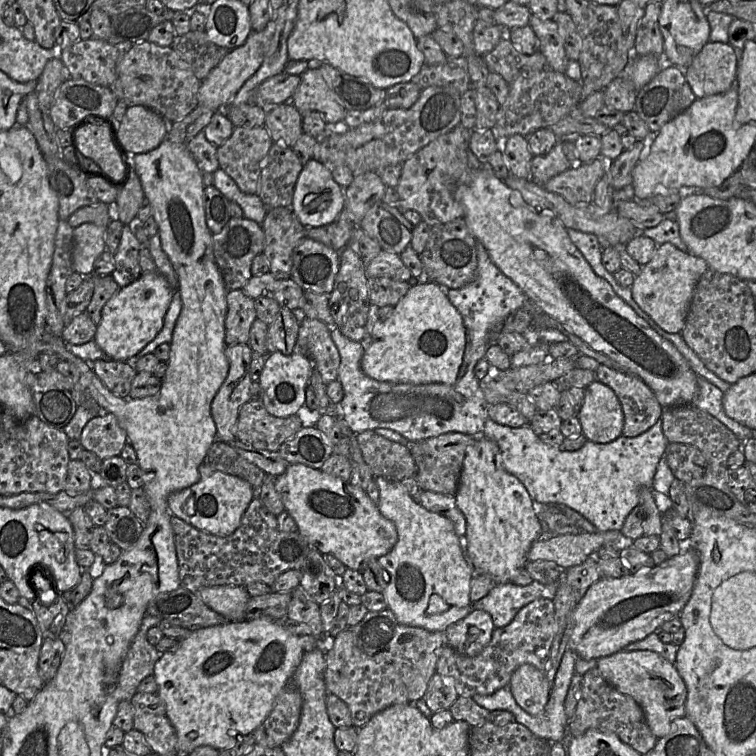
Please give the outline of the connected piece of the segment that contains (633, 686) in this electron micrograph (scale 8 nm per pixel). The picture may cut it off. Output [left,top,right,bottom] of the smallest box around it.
[597,651,687,739]

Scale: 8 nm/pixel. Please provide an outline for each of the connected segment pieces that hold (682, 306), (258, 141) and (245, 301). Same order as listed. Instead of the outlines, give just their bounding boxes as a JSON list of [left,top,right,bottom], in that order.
[[631,243,707,333],[217,127,273,194],[225,289,256,344]]

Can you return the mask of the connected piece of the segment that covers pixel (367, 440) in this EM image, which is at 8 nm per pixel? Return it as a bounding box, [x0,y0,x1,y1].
[356,430,416,482]

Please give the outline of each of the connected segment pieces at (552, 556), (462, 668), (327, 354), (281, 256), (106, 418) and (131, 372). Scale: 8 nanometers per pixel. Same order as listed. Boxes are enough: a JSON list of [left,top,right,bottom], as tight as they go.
[[527,531,633,571],[436,598,556,697],[294,317,340,385],[261,208,306,279],[80,412,128,460],[91,360,138,398]]

